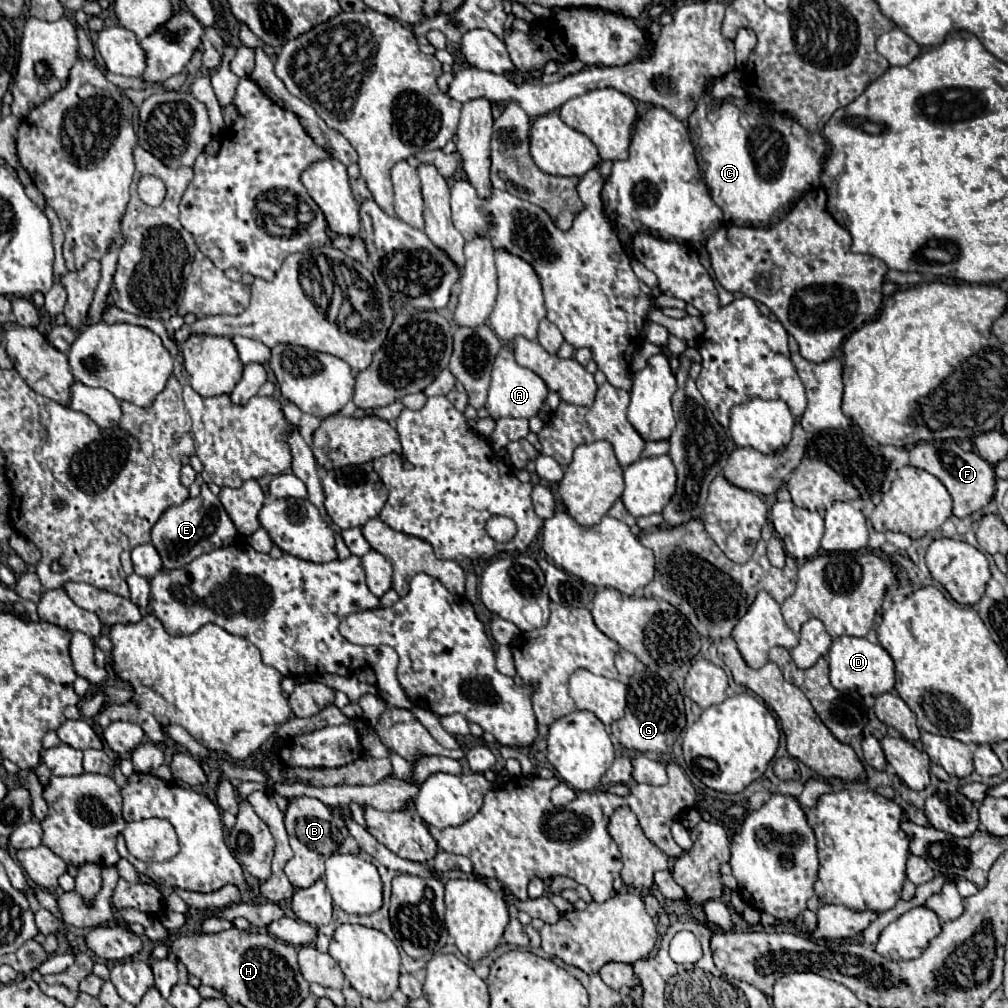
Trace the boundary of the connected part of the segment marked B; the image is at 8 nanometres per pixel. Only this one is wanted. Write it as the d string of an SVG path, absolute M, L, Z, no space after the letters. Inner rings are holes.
M309 796L291 798L287 802L287 810L283 812L283 818L289 834L289 844L293 848L293 858L285 864L285 876L295 888L309 888L315 880L319 880L325 870L323 862L333 852L343 852L343 854L359 852L359 844L349 834L345 824L339 818L335 818L331 808L317 798L309 798Z

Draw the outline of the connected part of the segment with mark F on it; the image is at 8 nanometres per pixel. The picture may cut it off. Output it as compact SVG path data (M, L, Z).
M955 440L941 442L919 442L909 450L911 466L927 470L937 476L953 498L953 514L959 518L969 516L975 510L981 510L995 494L995 472L987 460L975 452L965 452Z

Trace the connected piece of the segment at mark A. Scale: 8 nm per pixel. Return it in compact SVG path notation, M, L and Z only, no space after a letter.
M501 348L499 356L493 362L491 386L489 386L489 396L487 396L487 404L485 404L489 416L493 416L495 420L503 418L503 416L531 418L543 408L547 394L549 394L547 384L533 370L519 366L509 348Z

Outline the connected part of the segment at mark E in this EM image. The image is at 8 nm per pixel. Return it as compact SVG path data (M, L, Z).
M207 484L201 486L201 494L197 498L187 498L183 504L167 508L167 512L163 512L163 516L151 528L151 542L163 560L163 570L181 568L195 560L199 554L233 544L235 538L237 538L235 524L231 522L223 504L209 490Z

